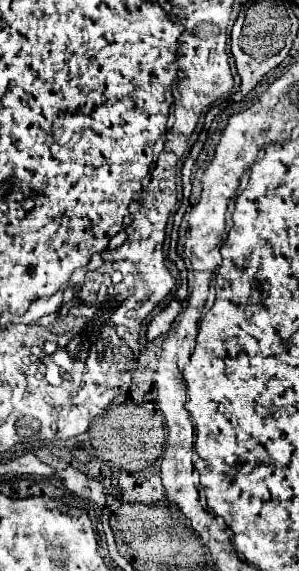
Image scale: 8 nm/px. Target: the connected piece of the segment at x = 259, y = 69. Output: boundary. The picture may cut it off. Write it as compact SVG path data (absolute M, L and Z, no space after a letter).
M232 43L232 55L234 55L236 69L238 69L238 75L241 79L240 91L245 93L245 96L257 86L266 73L276 67L274 57L270 57L266 61L254 61L250 55L246 55L234 43Z

